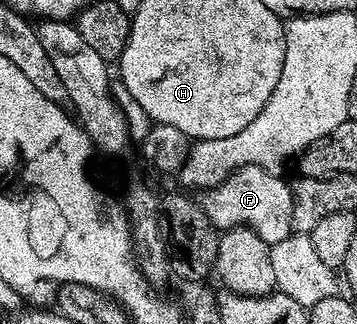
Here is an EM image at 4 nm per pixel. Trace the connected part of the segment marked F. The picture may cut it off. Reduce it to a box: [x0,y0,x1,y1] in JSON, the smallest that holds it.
[199,167,293,245]

